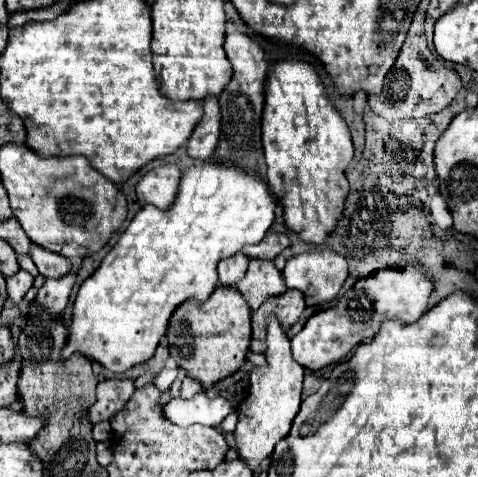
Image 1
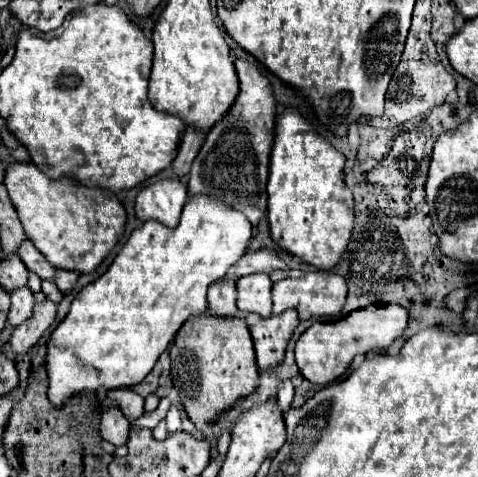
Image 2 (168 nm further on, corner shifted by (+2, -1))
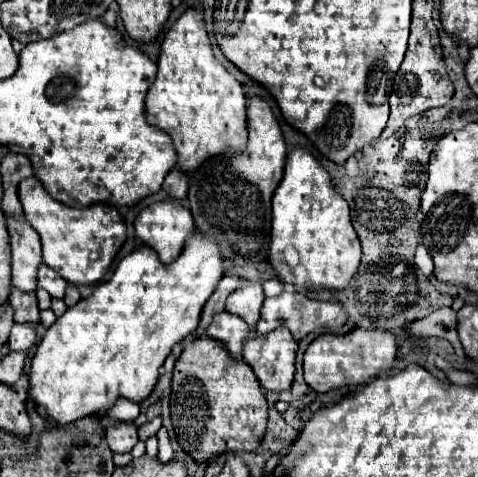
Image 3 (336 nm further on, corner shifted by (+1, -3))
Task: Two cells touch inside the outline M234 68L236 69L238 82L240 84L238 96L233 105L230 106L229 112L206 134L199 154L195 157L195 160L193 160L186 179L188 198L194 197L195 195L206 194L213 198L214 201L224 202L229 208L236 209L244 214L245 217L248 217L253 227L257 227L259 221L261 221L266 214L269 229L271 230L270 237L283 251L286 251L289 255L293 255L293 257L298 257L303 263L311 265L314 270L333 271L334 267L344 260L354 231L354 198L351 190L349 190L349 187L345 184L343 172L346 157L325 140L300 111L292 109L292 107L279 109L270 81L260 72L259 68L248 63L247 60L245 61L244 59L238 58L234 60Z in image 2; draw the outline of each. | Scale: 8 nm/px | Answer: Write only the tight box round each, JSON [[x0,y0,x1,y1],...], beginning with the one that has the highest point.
[[186,59,279,227],[266,109,354,271]]

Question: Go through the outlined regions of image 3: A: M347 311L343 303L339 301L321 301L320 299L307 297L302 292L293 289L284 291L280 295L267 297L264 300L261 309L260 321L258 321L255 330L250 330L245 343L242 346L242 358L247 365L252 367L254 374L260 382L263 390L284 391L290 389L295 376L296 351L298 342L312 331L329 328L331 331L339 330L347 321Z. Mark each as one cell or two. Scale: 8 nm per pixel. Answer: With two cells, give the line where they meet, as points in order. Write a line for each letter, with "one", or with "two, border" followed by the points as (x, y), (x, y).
A: two, border (254, 330), (263, 334), (273, 328), (284, 325), (297, 342)

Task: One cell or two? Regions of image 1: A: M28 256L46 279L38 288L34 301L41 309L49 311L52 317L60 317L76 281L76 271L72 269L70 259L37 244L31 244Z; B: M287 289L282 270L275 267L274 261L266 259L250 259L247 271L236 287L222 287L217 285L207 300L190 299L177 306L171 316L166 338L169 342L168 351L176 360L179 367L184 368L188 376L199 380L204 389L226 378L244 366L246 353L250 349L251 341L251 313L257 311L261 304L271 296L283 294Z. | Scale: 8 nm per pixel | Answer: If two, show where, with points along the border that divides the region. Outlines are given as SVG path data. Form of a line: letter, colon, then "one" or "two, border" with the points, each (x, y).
A: two, border (72, 269), (59, 277), (45, 278)
B: two, border (236, 287), (245, 299), (252, 311)

